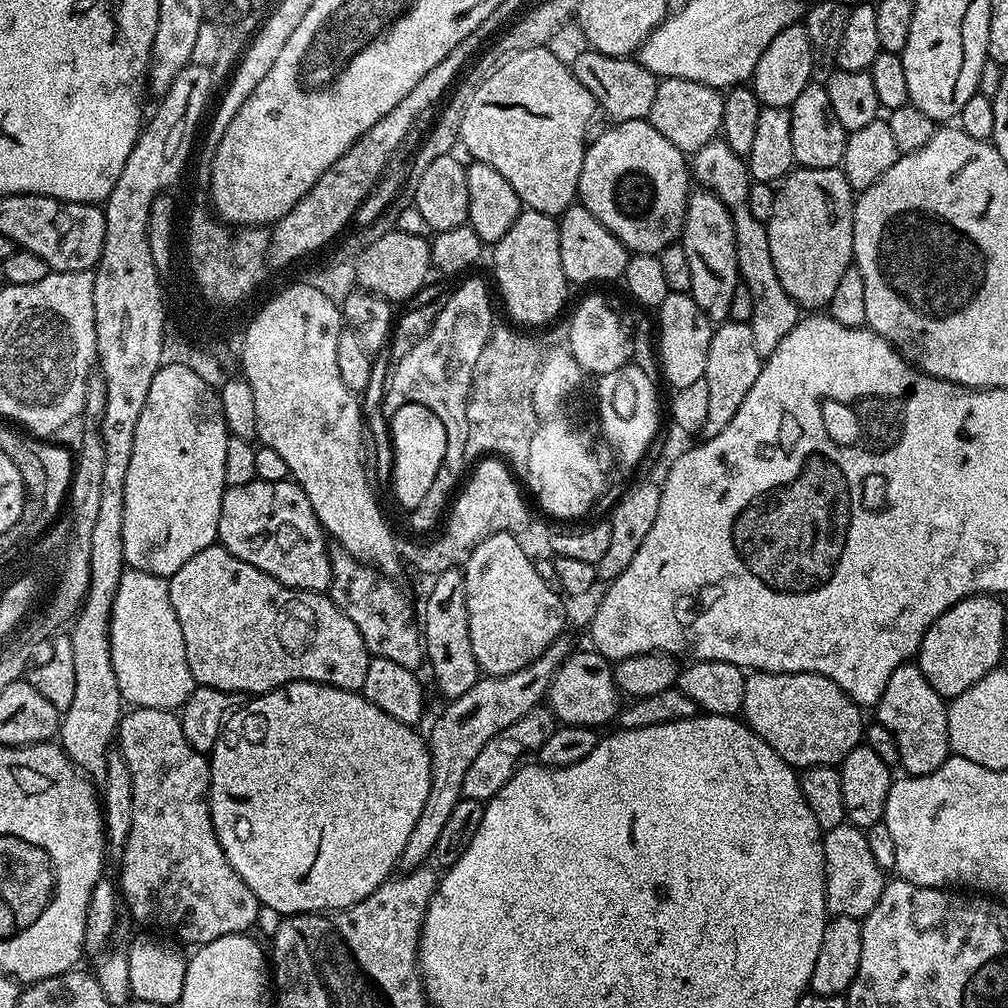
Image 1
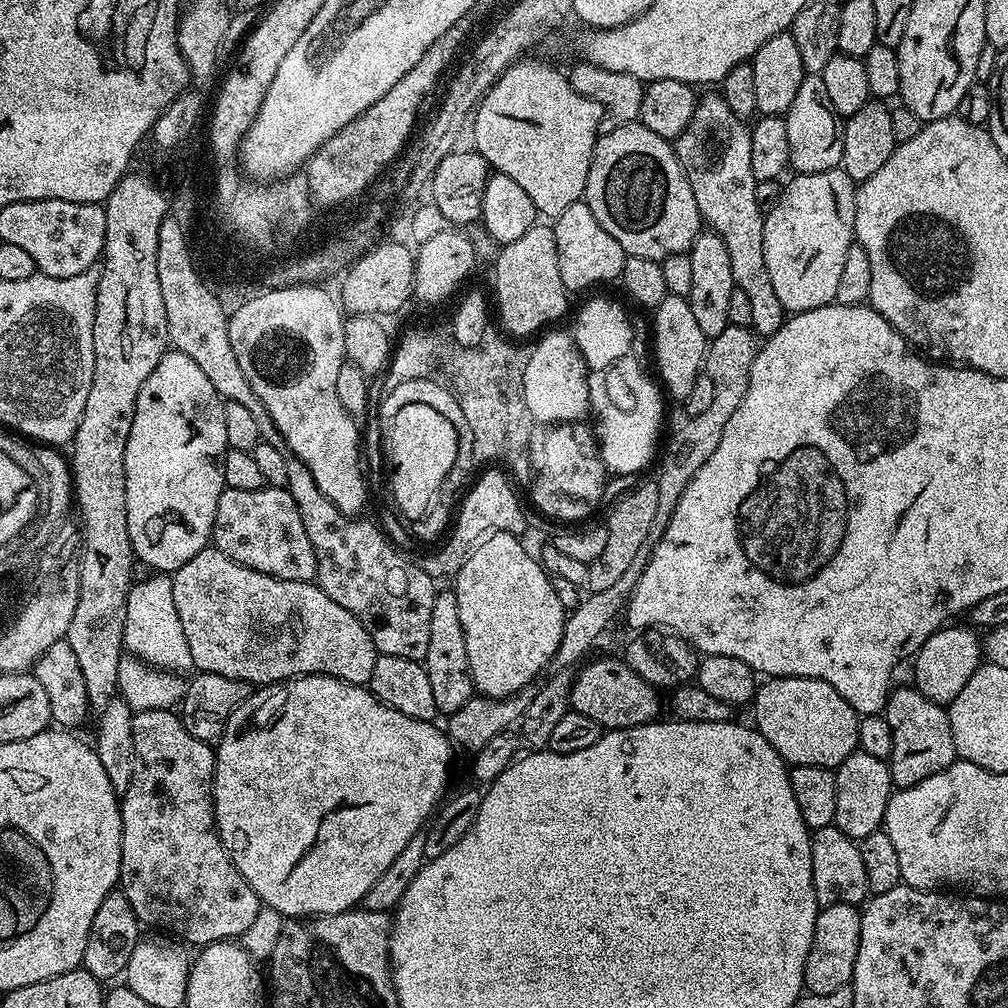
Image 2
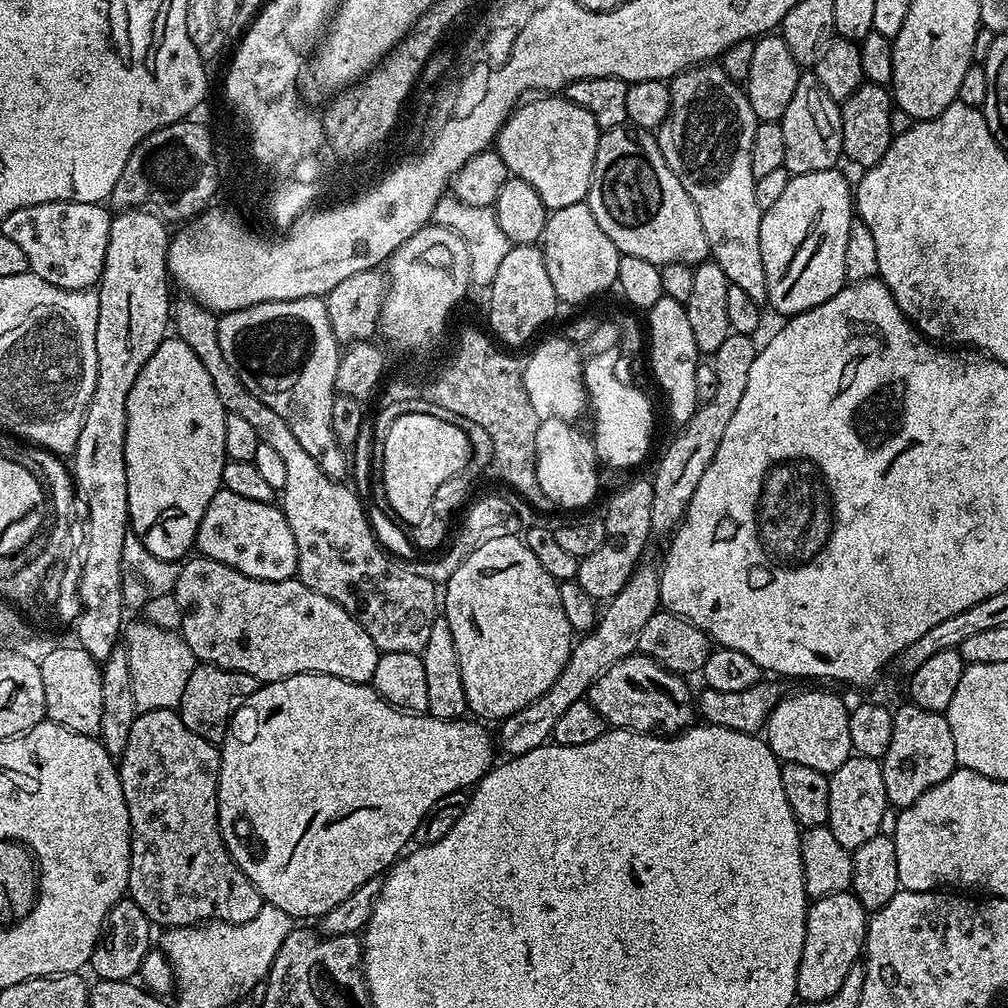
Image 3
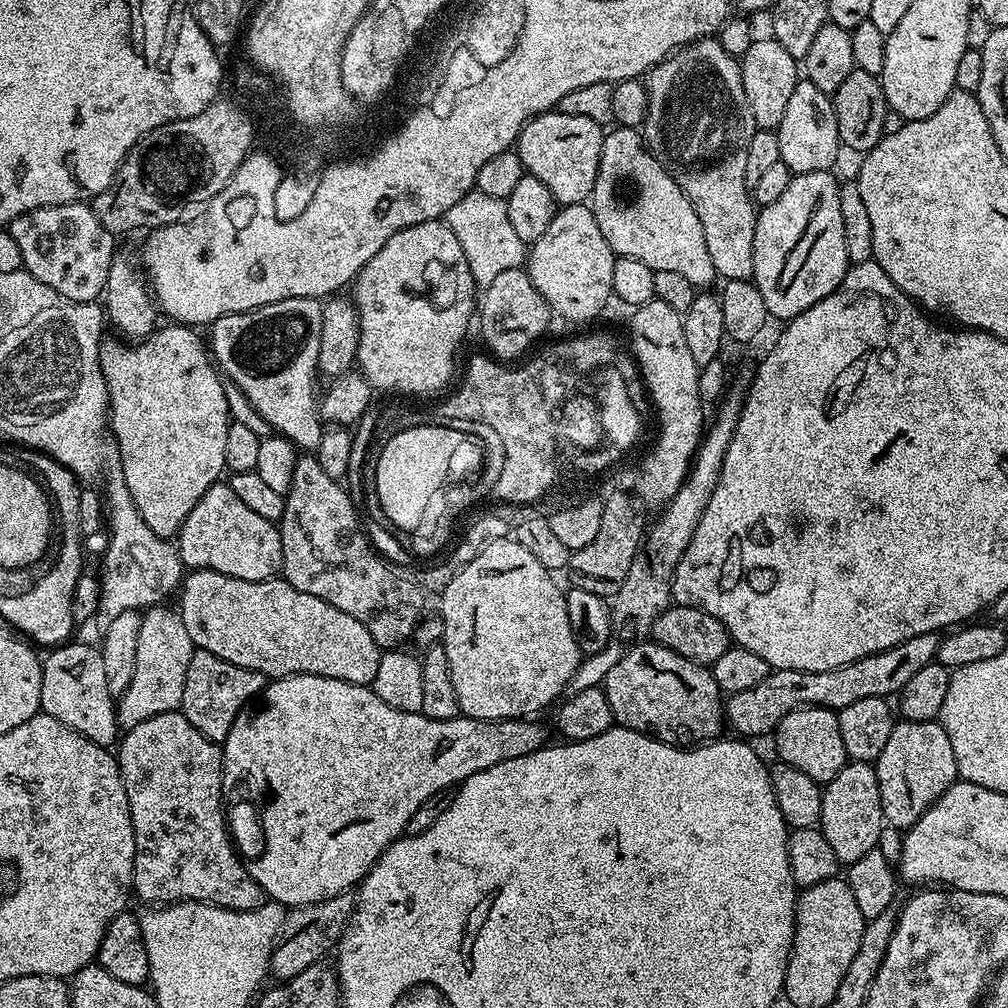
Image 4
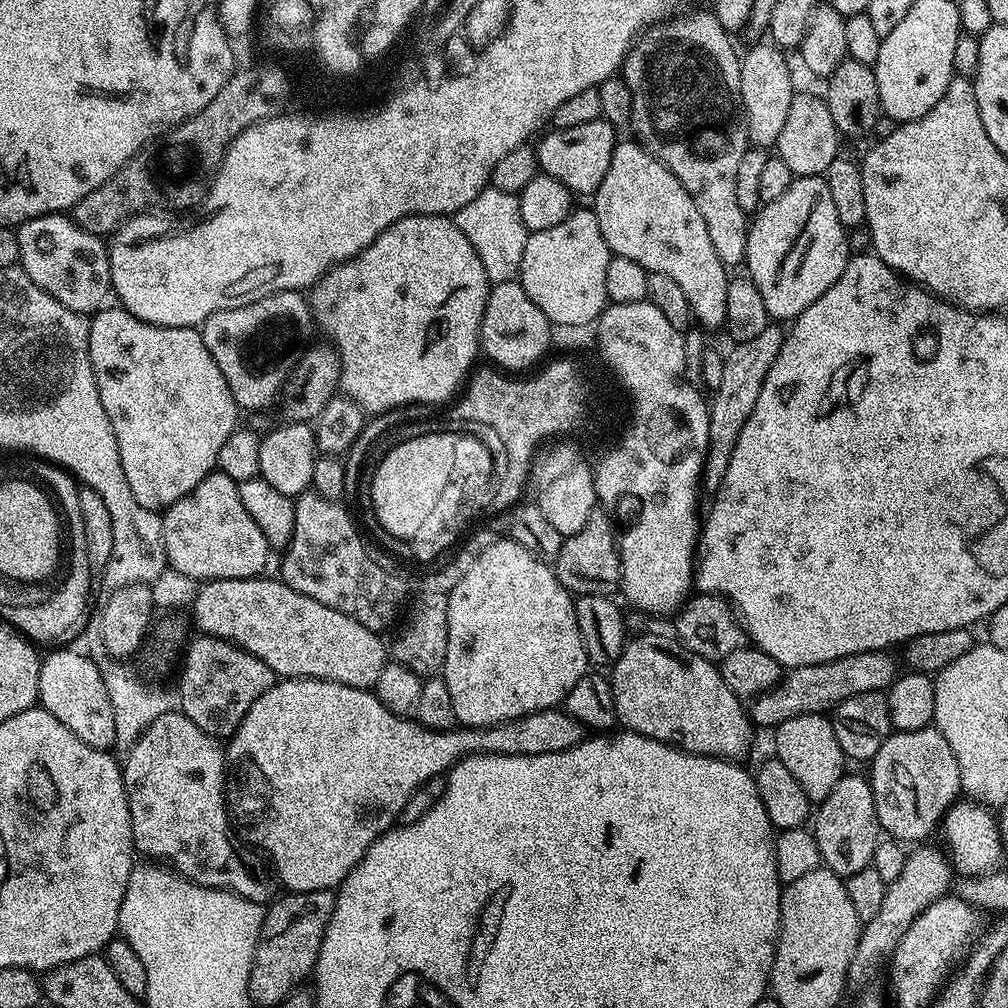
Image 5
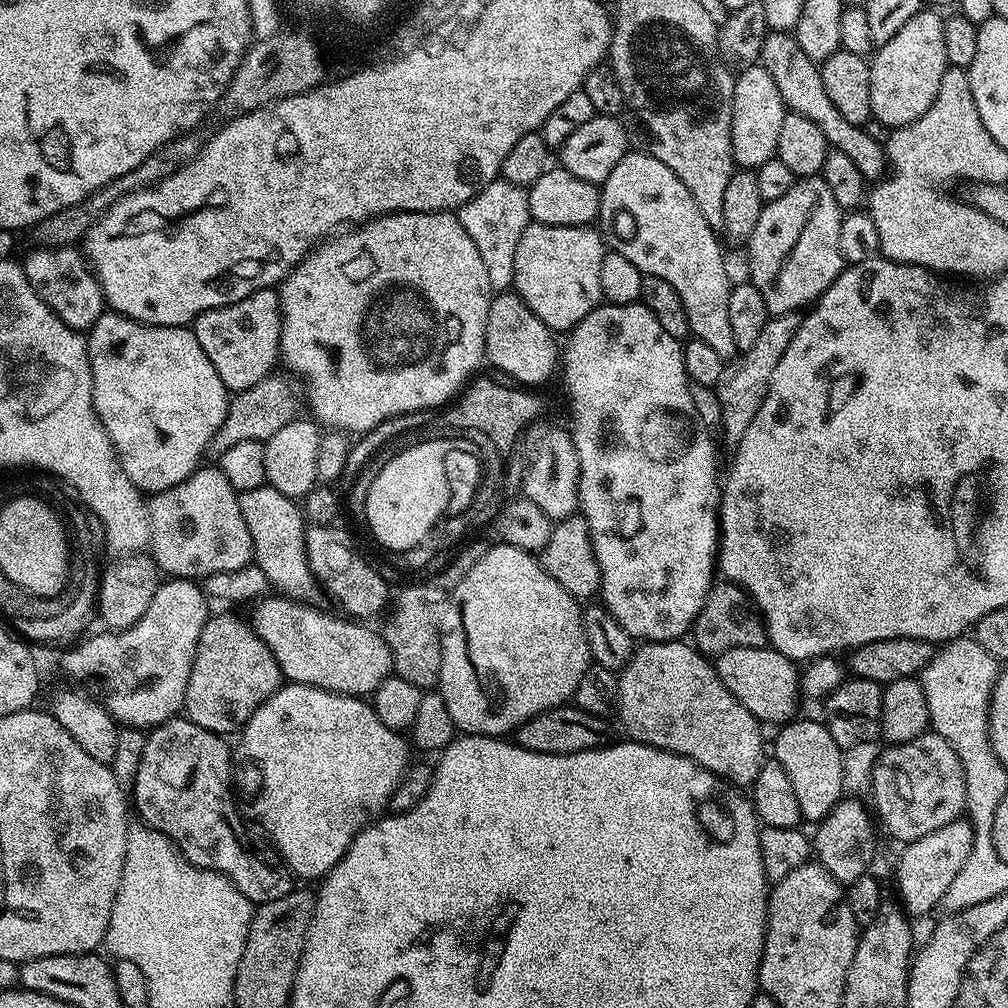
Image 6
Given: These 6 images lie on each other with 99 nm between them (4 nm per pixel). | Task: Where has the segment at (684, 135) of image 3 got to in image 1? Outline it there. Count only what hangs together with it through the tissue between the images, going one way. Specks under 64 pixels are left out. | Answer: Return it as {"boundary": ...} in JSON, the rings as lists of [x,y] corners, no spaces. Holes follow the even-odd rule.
{"boundary":[[[722,138],[712,140],[702,150],[694,153],[690,160],[690,172],[701,189],[712,192],[731,209],[734,230],[736,231],[737,270],[739,279],[750,290],[750,298],[754,298],[754,314],[751,318],[754,330],[754,347],[761,358],[767,358],[778,350],[778,342],[794,330],[794,326],[802,319],[800,305],[786,294],[782,282],[778,282],[778,270],[774,270],[774,258],[770,258],[770,238],[765,221],[754,218],[748,209],[748,185],[750,177],[745,157],[734,154],[734,150]]]}

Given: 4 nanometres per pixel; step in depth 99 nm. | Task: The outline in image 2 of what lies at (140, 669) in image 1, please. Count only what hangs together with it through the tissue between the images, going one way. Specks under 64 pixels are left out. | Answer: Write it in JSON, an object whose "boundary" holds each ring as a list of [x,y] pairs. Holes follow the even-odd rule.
{"boundary":[[[154,574],[150,578],[133,583],[127,596],[126,622],[124,623],[125,649],[146,664],[178,674],[192,668],[192,659],[174,605],[171,577]]]}

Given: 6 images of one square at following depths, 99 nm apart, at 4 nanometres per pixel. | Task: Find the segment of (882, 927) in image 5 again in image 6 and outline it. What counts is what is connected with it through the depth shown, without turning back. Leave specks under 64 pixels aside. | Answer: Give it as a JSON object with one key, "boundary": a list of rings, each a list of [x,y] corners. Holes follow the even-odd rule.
{"boundary":[[[961,818],[954,822],[946,822],[942,830],[934,830],[934,834],[922,834],[922,838],[907,841],[900,852],[900,861],[896,864],[896,892],[899,903],[909,917],[928,916],[940,908],[946,890],[950,890],[950,882],[962,870],[962,862],[970,858],[972,853],[972,822]]]}

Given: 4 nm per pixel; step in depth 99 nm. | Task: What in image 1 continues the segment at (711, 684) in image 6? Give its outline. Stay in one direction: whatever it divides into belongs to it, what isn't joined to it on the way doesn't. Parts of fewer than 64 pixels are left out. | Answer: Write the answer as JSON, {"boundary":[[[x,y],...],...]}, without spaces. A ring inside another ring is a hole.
{"boundary":[[[595,650],[573,651],[560,664],[554,674],[552,685],[548,687],[547,707],[560,724],[577,724],[587,728],[599,729],[600,724],[608,724],[617,719],[622,707],[622,693],[612,677],[613,665],[603,654]]]}

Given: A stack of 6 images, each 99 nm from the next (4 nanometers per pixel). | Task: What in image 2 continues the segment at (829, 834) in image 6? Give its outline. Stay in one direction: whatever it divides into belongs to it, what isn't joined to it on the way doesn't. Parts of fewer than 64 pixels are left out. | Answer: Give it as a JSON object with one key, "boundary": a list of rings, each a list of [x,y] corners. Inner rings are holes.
{"boundary":[[[855,751],[835,769],[838,782],[838,806],[834,810],[832,823],[842,834],[859,842],[866,834],[881,831],[888,799],[892,796],[894,785],[888,769],[888,760],[874,758],[874,754]]]}

